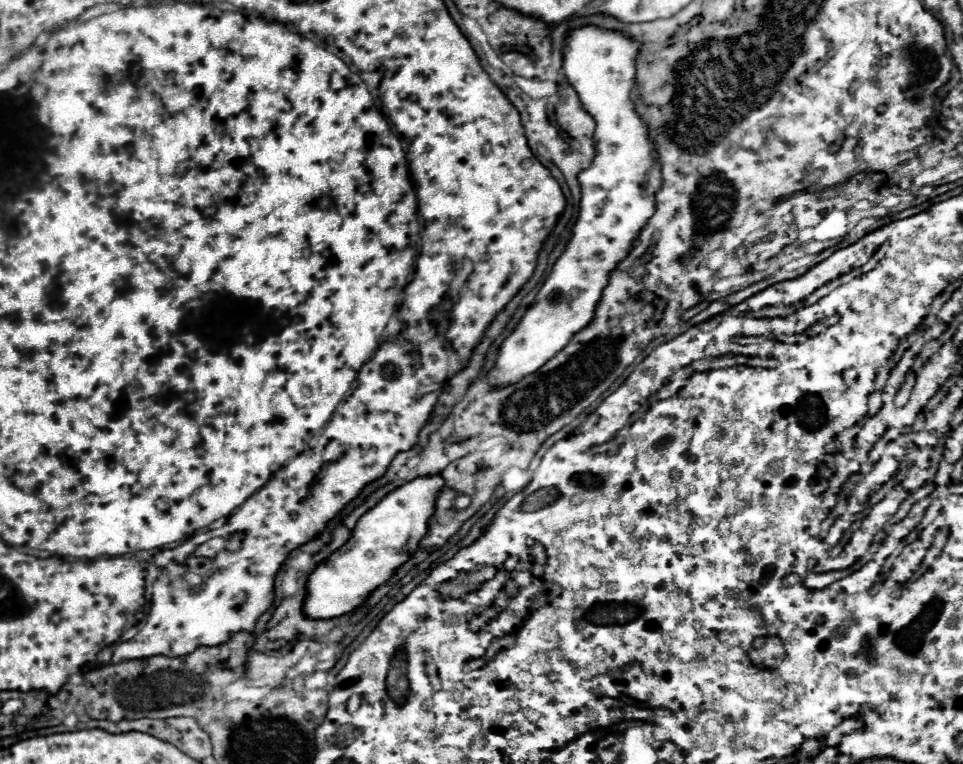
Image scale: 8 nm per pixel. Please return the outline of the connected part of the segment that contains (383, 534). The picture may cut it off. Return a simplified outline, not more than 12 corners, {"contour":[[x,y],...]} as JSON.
{"contour":[[440,474],[392,490],[310,574],[304,614],[354,612],[414,556]]}

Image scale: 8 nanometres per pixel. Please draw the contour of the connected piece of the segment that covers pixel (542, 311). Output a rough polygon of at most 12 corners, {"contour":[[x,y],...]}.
{"contour":[[570,28],[562,70],[596,122],[572,238],[490,378],[536,372],[596,312],[656,212],[640,44]]}

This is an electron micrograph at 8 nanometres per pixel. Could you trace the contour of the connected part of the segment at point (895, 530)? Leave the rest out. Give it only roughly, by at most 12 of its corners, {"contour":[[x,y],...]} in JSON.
{"contour":[[906,518],[890,528],[888,533],[903,540],[915,530],[917,524]]}

